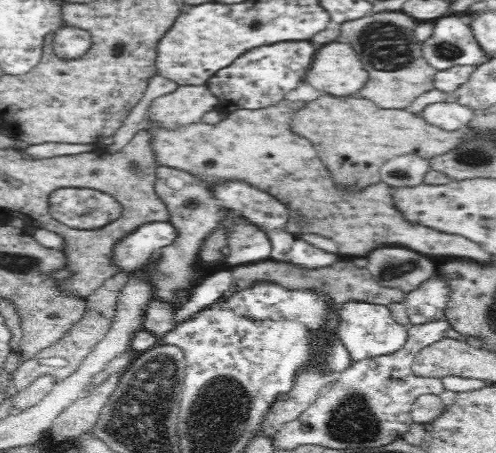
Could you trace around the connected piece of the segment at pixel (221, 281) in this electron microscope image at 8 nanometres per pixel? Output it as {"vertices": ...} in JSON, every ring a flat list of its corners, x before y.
{"vertices":[[226,270,208,276,206,280,194,288,189,299,177,308,176,319,182,322,186,318,190,318,195,312,200,312,206,306,214,304,222,298,226,290,230,290,230,286,232,286,232,274]]}

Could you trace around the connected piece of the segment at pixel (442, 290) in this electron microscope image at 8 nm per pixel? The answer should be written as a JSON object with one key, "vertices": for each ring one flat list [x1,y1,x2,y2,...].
{"vertices":[[436,274,434,278,426,280,416,290,405,295,402,303,409,318,408,326,443,320,443,310,449,292,447,284,443,284,443,280]]}

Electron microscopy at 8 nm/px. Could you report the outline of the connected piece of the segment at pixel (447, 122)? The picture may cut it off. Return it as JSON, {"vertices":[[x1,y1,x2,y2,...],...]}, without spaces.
{"vertices":[[452,102,432,103,419,112,429,123,442,130,456,130,467,126,476,116,475,111]]}

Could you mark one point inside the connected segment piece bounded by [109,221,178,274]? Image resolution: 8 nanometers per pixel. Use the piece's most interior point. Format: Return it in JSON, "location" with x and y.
{"location":[132,250]}

